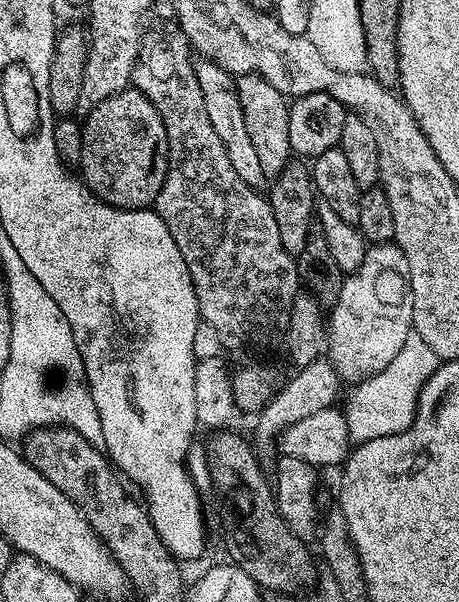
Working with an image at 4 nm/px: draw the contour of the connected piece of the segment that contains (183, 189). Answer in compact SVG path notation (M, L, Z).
M168 19L164 25L155 25L152 29L148 28L144 32L139 43L139 60L135 70L131 73L131 85L148 97L149 102L153 103L153 107L157 109L164 121L170 157L167 177L154 201L153 209L169 227L169 235L173 235L173 243L177 243L177 251L181 251L181 255L185 259L185 267L189 271L197 295L201 321L217 331L223 349L227 351L239 349L242 345L263 345L266 341L273 340L278 333L280 336L290 323L290 309L293 307L294 299L301 293L301 278L296 258L289 251L285 251L285 247L281 247L281 235L277 232L277 219L273 219L270 200L260 190L249 187L249 183L245 183L245 179L241 179L241 175L237 175L237 171L233 171L233 163L229 163L229 155L225 155L225 143L221 143L217 131L213 131L213 123L209 123L209 114L205 111L205 99L201 95L201 87L197 83L191 44L188 43L186 35L179 30L179 26L174 20Z

